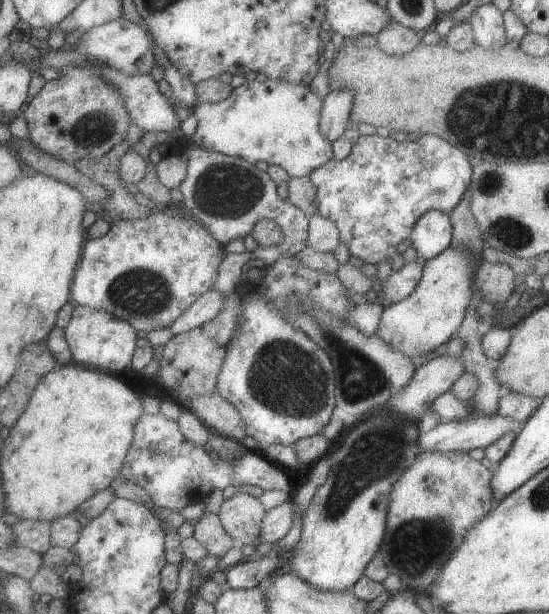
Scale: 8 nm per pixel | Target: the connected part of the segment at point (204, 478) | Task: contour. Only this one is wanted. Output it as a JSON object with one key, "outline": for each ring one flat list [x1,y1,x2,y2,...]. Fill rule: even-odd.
{"outline":[[144,413,138,420,134,444,130,446,126,464,122,466,121,477,131,483,146,488,152,494,155,507,166,508,170,512,182,512,188,504,204,502,214,490,224,490,228,486,239,487,241,484,254,484,264,491,280,490,292,494,293,488,286,471,276,463,264,457,260,451,244,452,236,462,210,458,204,446,190,442,180,428,178,420,166,418,160,414]]}

